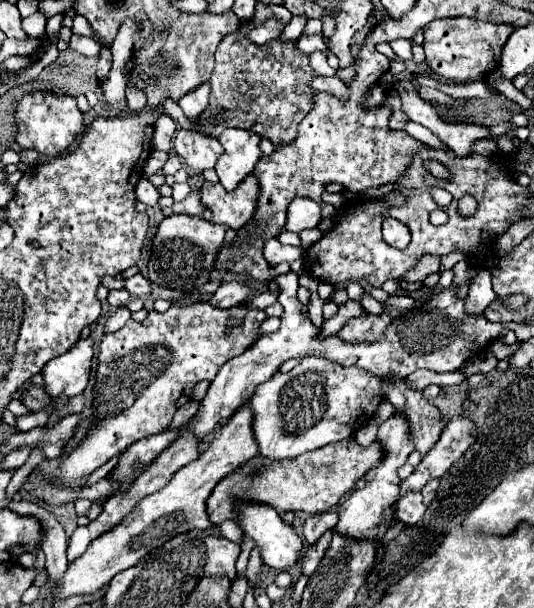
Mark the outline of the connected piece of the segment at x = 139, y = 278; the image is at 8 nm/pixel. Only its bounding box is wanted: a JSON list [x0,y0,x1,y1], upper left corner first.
[124,273,152,297]

